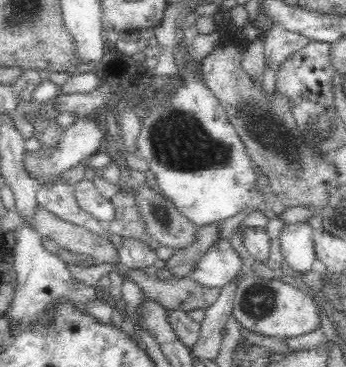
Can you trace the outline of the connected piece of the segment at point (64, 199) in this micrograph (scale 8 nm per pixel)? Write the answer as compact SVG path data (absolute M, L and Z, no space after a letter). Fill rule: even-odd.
M63 183L48 189L43 187L37 191L38 204L41 209L53 214L56 218L83 226L95 235L104 235L109 238L109 241L119 246L122 238L119 236L109 237L106 226L78 206L72 191L73 187Z

